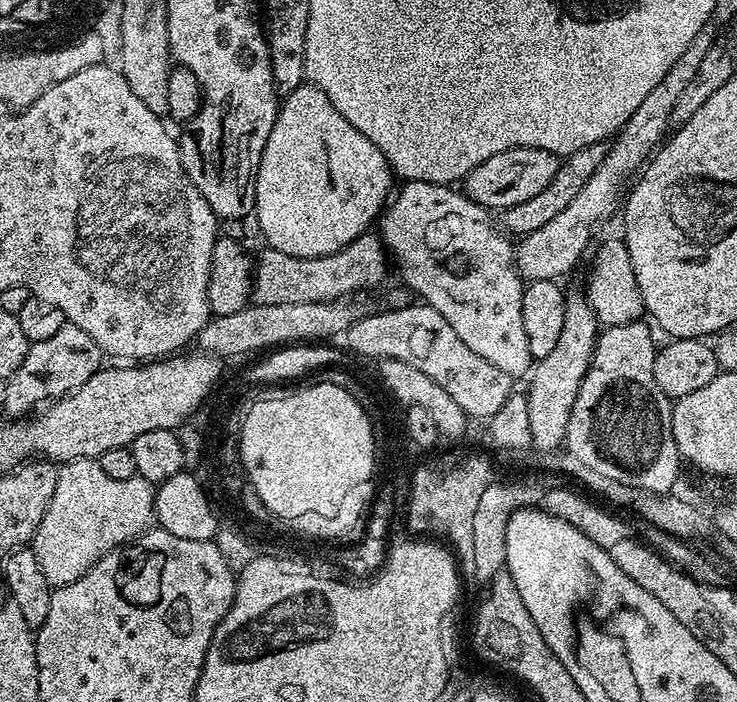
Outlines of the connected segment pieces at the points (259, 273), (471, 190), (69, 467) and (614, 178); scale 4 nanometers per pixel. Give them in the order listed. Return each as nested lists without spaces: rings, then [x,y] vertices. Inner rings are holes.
[[[376,234],[362,235],[334,254],[314,258],[282,254],[282,250],[267,246],[261,248],[261,252],[254,256],[252,300],[266,306],[294,302],[340,302],[355,297],[352,296],[355,292],[378,287],[388,272],[388,264],[390,268],[389,253],[383,240]]]
[[[511,148],[502,154],[494,154],[494,158],[486,158],[482,166],[474,166],[474,170],[462,181],[462,191],[465,196],[489,210],[518,206],[534,198],[541,190],[546,190],[546,186],[550,186],[554,174],[558,174],[560,162],[561,157],[550,150]]]
[[[81,458],[61,463],[58,468],[58,486],[38,530],[31,542],[34,558],[38,558],[40,572],[46,574],[46,582],[53,589],[66,586],[70,582],[78,582],[82,574],[92,569],[107,552],[119,548],[144,535],[153,527],[156,514],[156,488],[140,476],[133,475],[123,480],[110,478],[105,474],[99,459]]]
[[[712,22],[704,24],[698,30],[698,34],[694,34],[694,42],[690,42],[690,46],[682,50],[682,58],[678,58],[678,62],[674,62],[674,66],[666,70],[662,82],[658,82],[658,86],[654,86],[654,90],[650,90],[650,94],[646,94],[646,99],[638,105],[638,110],[630,114],[630,118],[608,144],[608,153],[606,158],[602,158],[602,166],[598,166],[598,170],[590,174],[590,182],[586,182],[586,186],[578,190],[578,195],[570,202],[570,206],[566,206],[566,210],[562,210],[562,214],[556,215],[552,221],[546,222],[546,226],[534,230],[534,234],[519,237],[514,248],[516,271],[525,281],[559,281],[560,276],[574,271],[576,263],[583,258],[584,251],[585,256],[589,251],[596,227],[606,223],[615,212],[617,215],[626,192],[626,185],[643,169],[649,157],[660,147],[669,131],[672,111],[678,102],[678,97],[694,78],[702,58],[706,58],[706,50],[710,50],[717,43],[714,24]]]

